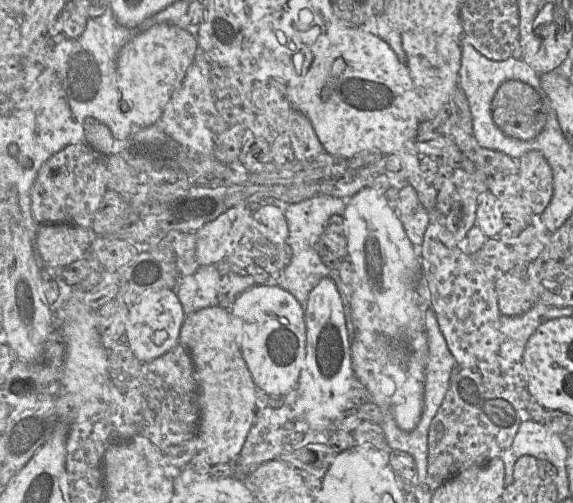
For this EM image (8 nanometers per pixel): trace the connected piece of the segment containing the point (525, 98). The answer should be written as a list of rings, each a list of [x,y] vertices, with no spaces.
[[[508,80],[499,86],[492,100],[491,113],[505,135],[522,141],[535,139],[547,122],[541,94],[519,80]]]

